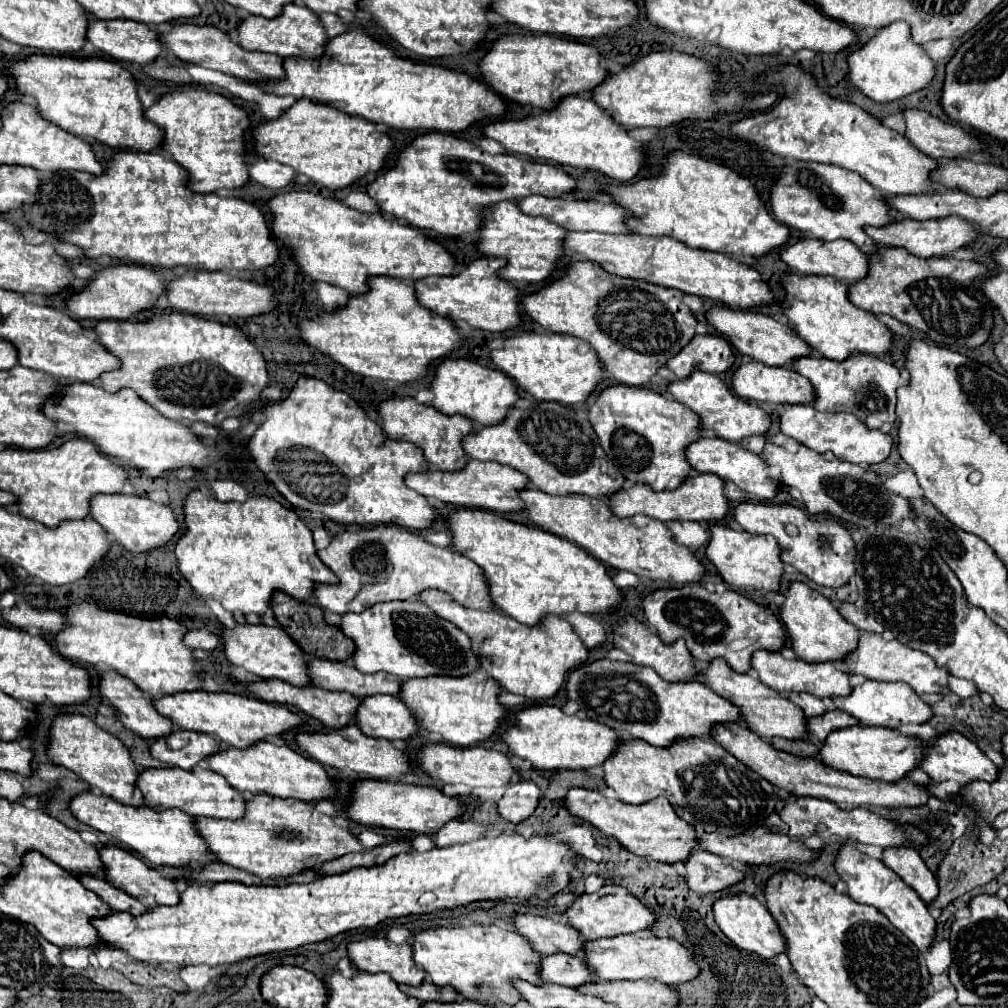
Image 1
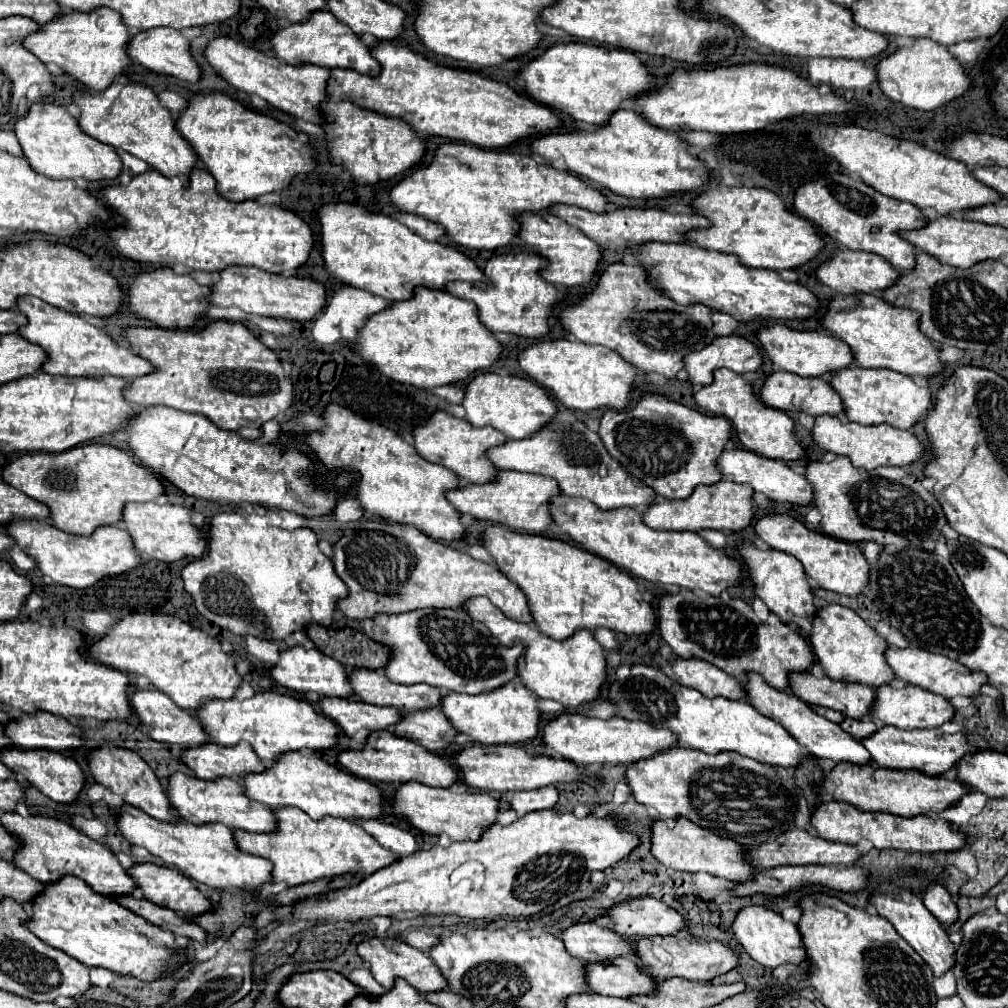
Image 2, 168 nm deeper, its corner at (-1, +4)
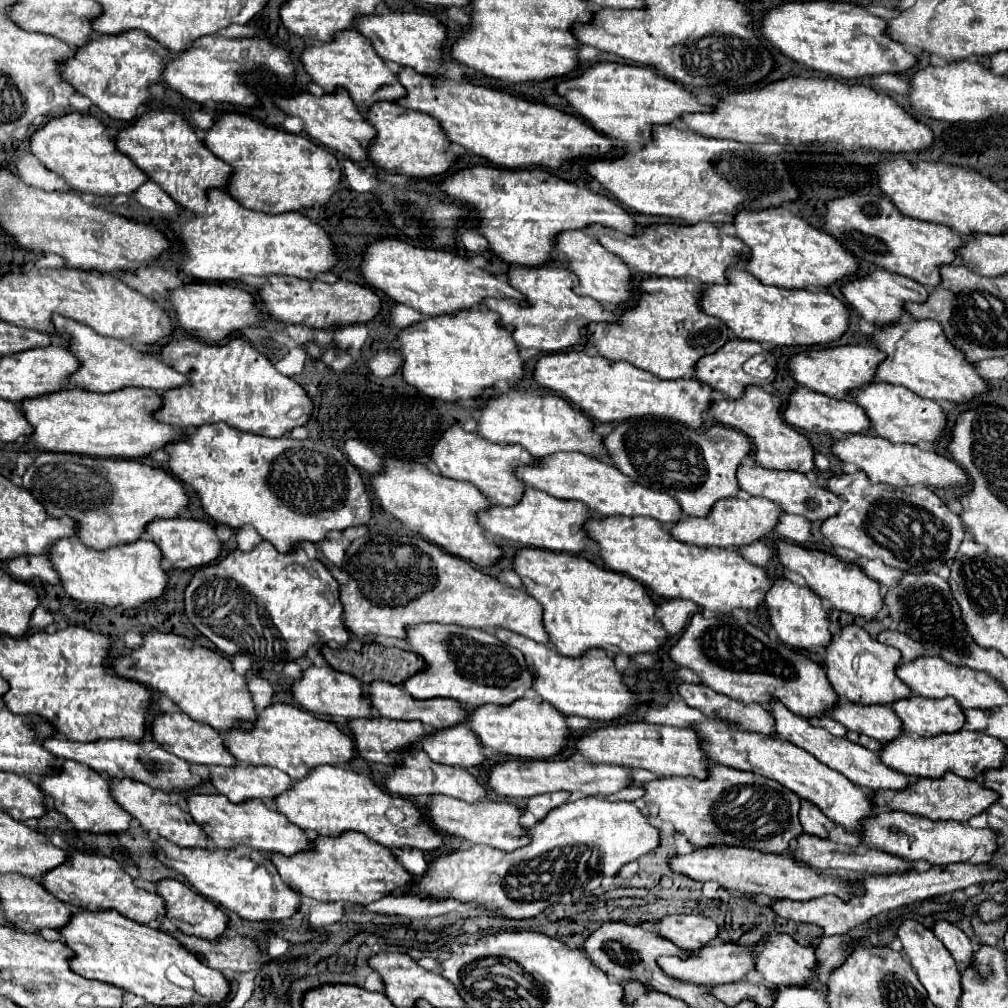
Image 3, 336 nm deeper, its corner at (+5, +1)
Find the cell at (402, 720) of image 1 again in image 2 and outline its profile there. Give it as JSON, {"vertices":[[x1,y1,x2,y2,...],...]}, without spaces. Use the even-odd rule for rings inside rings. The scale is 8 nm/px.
{"vertices":[[439,708,407,712,389,730,391,734,403,736,433,752,441,752,449,742,453,742,457,734,457,730,453,730,449,722,445,722,445,716,441,714]]}

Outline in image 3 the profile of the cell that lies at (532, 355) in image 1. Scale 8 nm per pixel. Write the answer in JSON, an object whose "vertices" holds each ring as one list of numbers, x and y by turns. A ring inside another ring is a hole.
{"vertices":[[585,351,543,355,535,365,535,381,601,423,623,423,633,417,663,417,697,431,705,421,703,413,713,403,713,389,699,379,663,381,649,371,615,363,601,355,587,355]]}

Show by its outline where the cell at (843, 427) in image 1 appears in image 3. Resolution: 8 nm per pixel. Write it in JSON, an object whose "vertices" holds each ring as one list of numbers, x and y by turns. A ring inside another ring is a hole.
{"vertices":[[847,435,845,439,835,441,833,453,841,461,863,469,875,483,889,483,893,487,925,485,931,489,965,489,969,485,967,473,955,461,917,445,895,445,877,435]]}

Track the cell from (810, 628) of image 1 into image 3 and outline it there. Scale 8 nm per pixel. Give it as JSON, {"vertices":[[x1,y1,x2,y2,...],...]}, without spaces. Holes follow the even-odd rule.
{"vertices":[[847,625,841,629,839,637,833,637,827,647,825,663,829,683,843,701,859,705,891,705,911,697,911,689,895,675,895,669,901,665,899,649,873,641,869,633,857,625]]}

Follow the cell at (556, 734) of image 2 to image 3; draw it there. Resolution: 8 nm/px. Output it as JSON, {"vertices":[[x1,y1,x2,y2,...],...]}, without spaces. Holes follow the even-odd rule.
{"vertices":[[635,721,625,725,607,725,589,731,585,737,577,739,577,751,591,763,613,763,631,769,647,769,657,775,677,775,677,777,697,777,707,779,709,759,701,749,701,739,691,727,671,727,653,725,647,721]]}

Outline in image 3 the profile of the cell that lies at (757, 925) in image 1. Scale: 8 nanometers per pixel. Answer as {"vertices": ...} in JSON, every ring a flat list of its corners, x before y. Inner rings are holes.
{"vertices":[[771,935,763,949,757,949,757,971,775,987,823,989,815,965,815,949,795,943,789,935]]}

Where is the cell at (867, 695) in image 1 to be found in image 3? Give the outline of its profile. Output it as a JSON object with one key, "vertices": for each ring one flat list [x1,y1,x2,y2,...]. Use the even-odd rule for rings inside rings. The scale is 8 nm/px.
{"vertices":[[913,695,905,701,897,701,891,707,903,721,903,729,907,729,907,735,911,735,913,739,957,733,965,725,963,709,953,697,923,699]]}

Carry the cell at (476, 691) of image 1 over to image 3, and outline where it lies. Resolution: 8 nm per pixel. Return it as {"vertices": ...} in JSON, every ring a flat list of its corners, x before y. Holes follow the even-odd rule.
{"vertices":[[523,699,509,707,483,705,469,715,467,725,477,733,485,747,501,751,513,759,551,759,567,747,571,737,565,715,541,699]]}

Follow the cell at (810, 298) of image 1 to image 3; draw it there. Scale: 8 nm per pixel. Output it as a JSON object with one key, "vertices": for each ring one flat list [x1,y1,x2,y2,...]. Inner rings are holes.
{"vertices":[[899,321,885,329,877,329,873,335,873,345,889,355,887,361,883,361,883,365,877,369,877,379,903,385,919,397,933,401,943,399,951,403,971,403,989,391,989,381,977,373,975,363,967,361,961,349,951,345,937,321]]}

